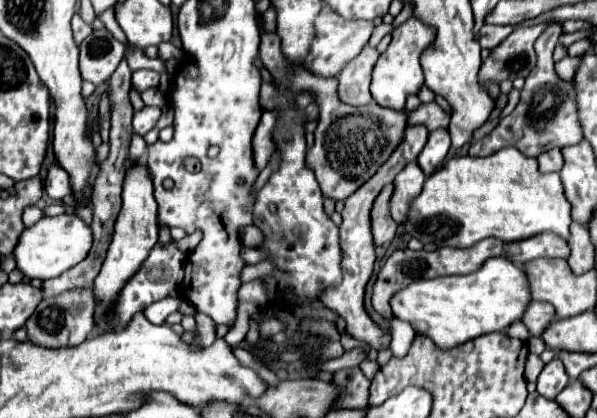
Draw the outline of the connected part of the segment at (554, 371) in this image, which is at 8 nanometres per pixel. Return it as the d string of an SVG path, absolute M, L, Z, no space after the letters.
M553 358L549 364L545 364L543 372L537 378L537 392L549 400L553 400L569 382L569 376L559 362L559 358Z

